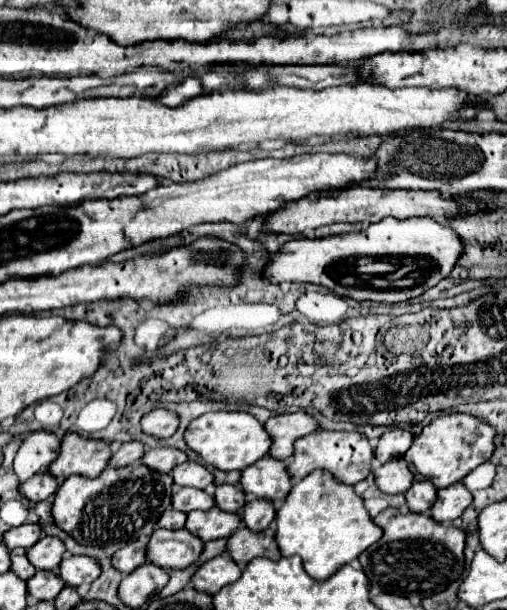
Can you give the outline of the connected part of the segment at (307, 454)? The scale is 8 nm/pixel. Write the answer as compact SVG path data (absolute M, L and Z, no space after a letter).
M312 432L308 436L302 436L294 444L294 460L288 466L288 474L294 480L300 480L308 476L312 470L320 468L330 472L338 482L344 482L348 486L354 486L356 482L364 480L370 474L372 466L372 446L368 438L360 432Z

